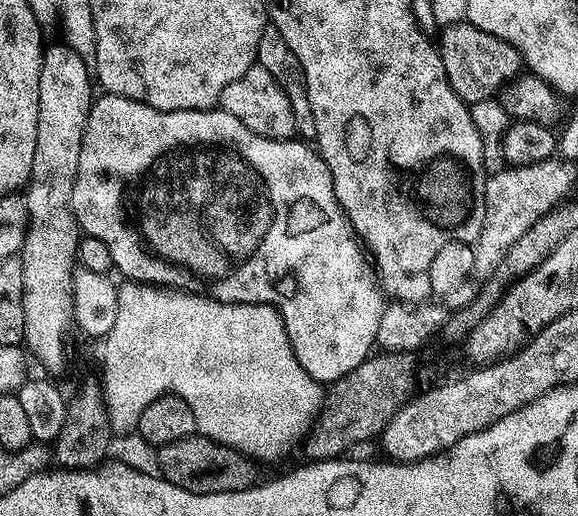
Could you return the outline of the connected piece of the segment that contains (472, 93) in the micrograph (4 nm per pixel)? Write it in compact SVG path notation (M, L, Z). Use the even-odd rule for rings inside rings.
M468 21L453 23L450 27L442 26L439 50L443 69L447 73L447 81L451 89L465 103L474 103L484 99L492 99L498 94L506 81L516 76L523 67L520 53L507 41L487 33L481 27L471 25Z

